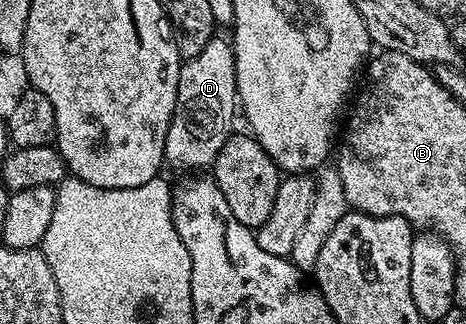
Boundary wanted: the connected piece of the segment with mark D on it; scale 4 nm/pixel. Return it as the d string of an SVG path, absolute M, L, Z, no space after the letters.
M214 35L207 43L207 47L203 47L203 51L199 51L199 55L188 58L182 64L179 71L179 87L177 88L177 98L175 99L175 111L173 112L173 118L169 124L169 130L165 136L165 159L168 168L173 169L185 169L181 171L205 171L212 166L213 160L219 155L219 151L223 147L223 143L227 143L227 139L234 132L235 126L233 126L233 109L235 113L235 106L238 104L237 99L237 80L235 79L235 55L233 54L232 44L228 40L225 41L221 38L221 35Z

